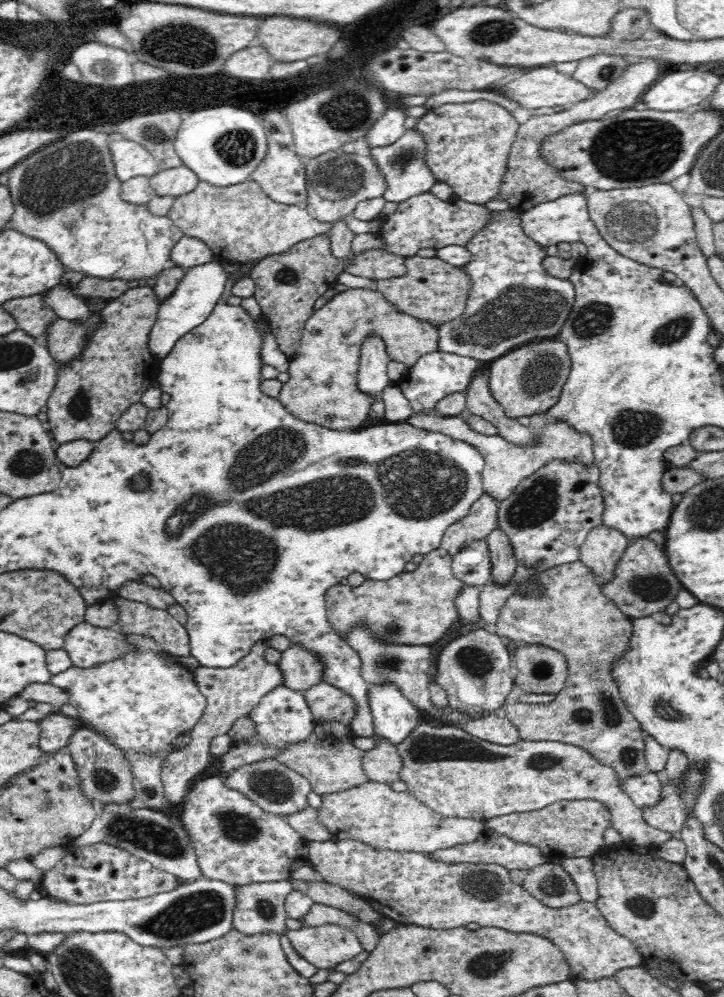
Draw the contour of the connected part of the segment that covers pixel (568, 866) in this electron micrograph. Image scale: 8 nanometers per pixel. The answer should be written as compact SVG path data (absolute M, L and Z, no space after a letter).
M591 857L561 859L560 864L576 883L581 900L595 904L600 894Z

